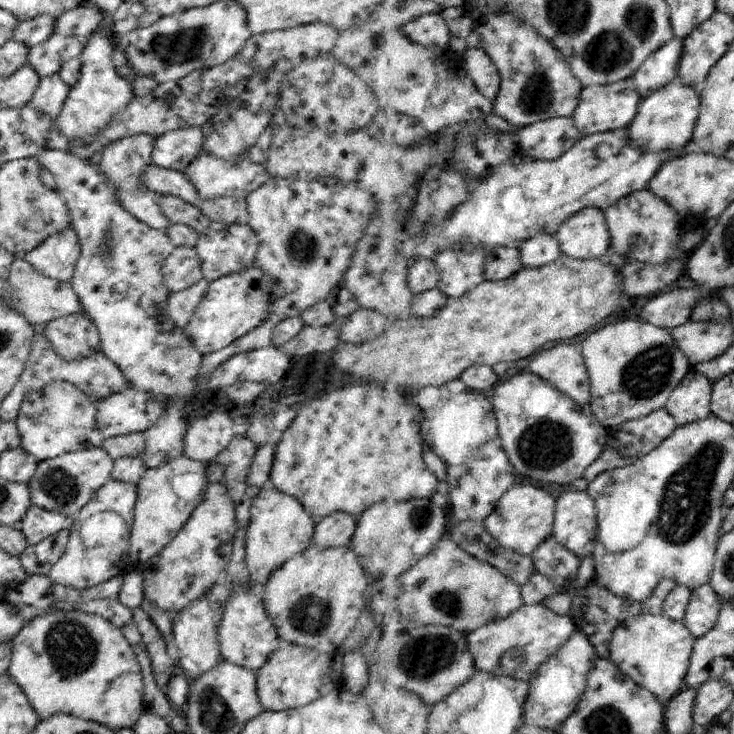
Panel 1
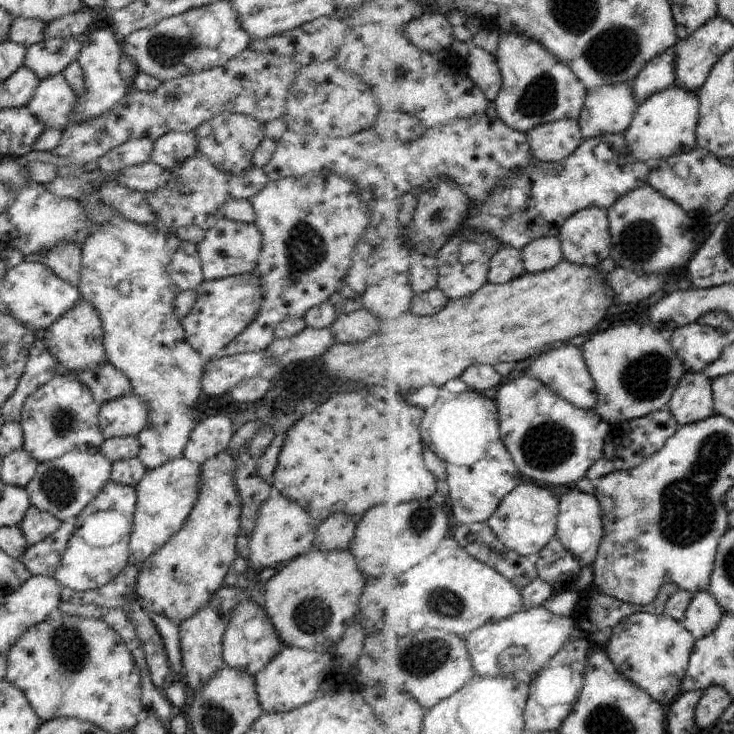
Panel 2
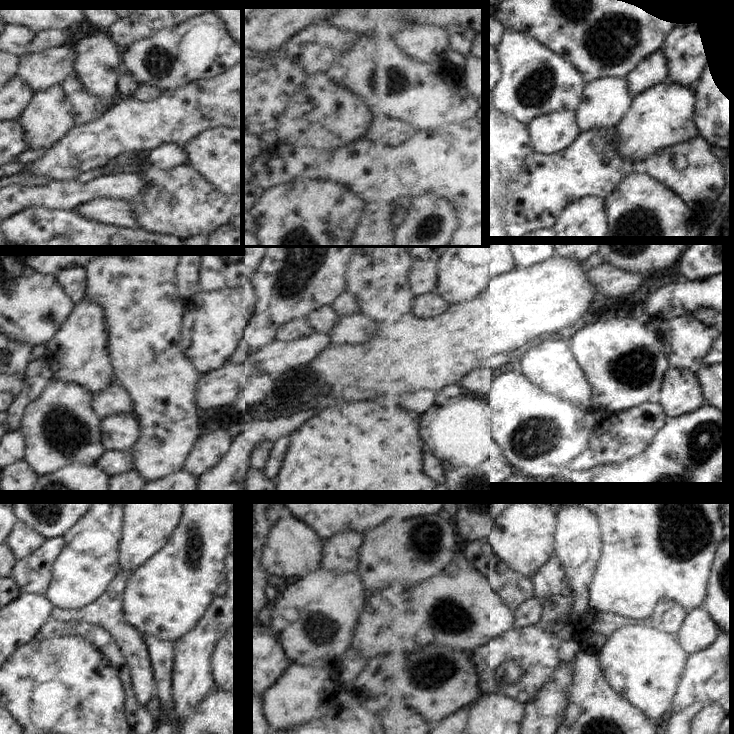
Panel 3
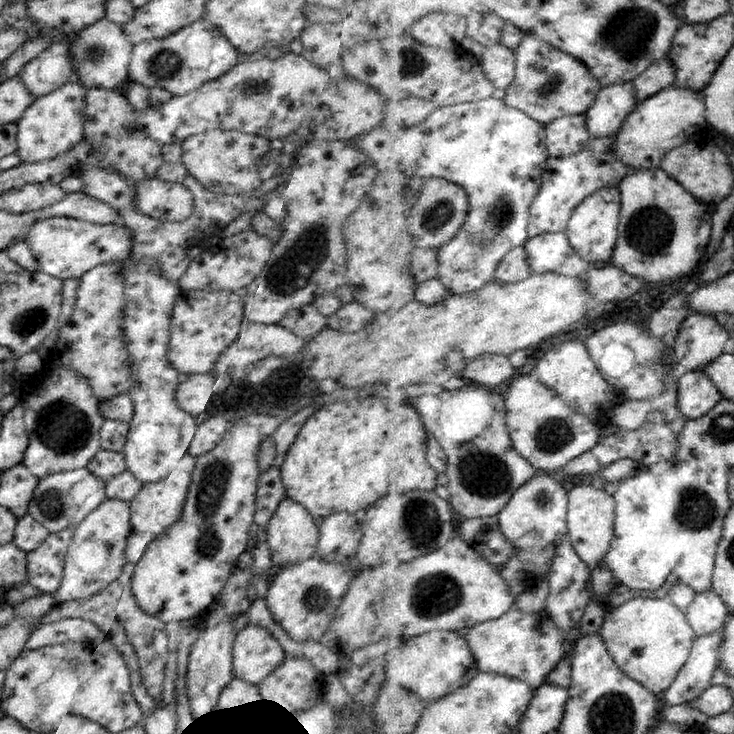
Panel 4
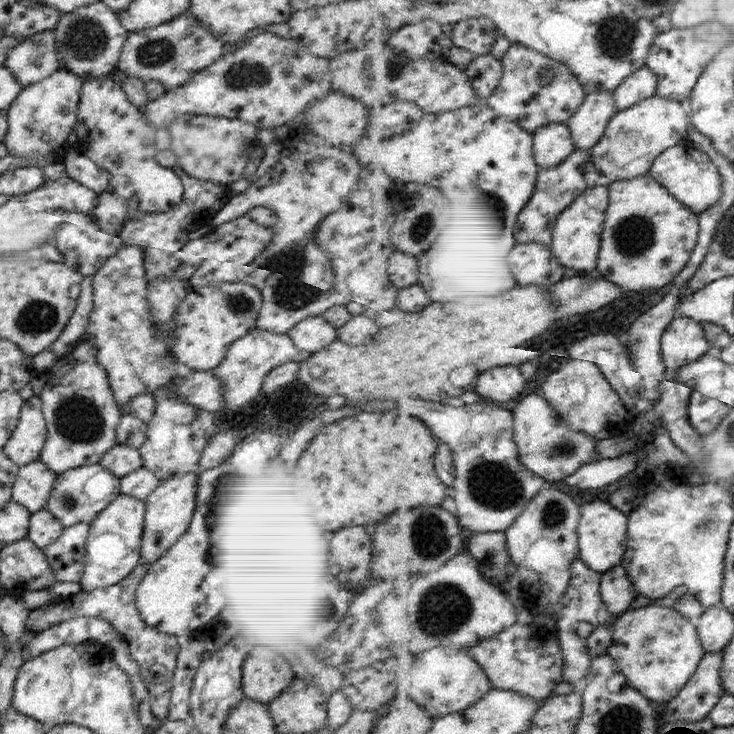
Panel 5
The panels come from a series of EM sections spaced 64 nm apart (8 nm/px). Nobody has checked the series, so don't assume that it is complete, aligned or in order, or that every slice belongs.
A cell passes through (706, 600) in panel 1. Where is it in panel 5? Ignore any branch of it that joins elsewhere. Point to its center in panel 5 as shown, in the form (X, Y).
(718, 626)

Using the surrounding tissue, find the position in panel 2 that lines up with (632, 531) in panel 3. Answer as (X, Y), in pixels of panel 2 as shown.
(637, 517)

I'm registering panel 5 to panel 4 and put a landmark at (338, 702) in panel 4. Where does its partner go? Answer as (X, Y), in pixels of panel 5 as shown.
(347, 715)

